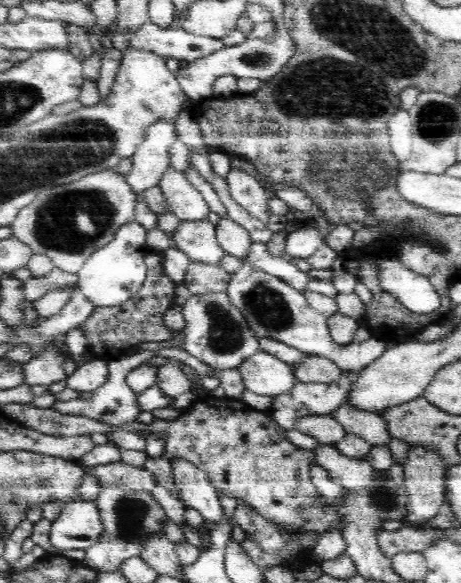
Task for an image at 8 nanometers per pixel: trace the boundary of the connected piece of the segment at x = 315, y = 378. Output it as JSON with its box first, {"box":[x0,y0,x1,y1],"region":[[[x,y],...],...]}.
{"box":[293,353,342,382],"region":[[[304,353],[307,356],[303,364],[293,366],[295,368],[295,379],[299,382],[339,382],[342,369],[331,360],[313,353]]]}

